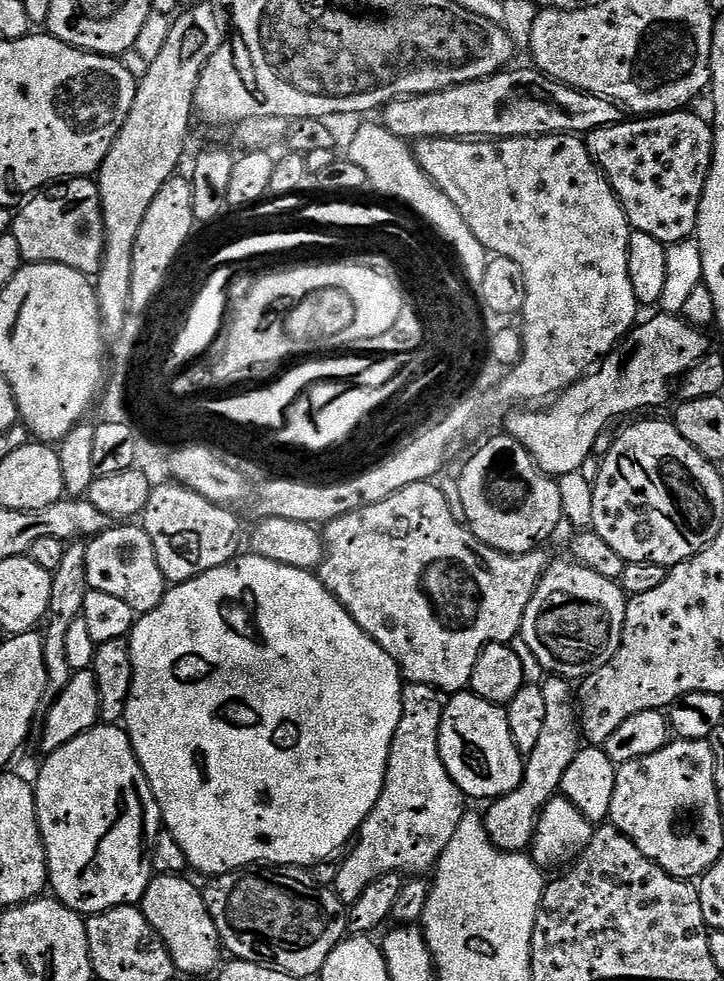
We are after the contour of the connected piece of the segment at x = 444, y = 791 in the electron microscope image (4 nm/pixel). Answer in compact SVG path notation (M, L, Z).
M408 682L404 685L402 706L402 718L398 722L398 730L394 730L394 742L390 746L382 794L374 810L370 810L370 814L364 819L355 841L356 849L338 864L334 891L336 897L346 906L355 904L362 890L366 890L370 882L382 878L382 874L424 874L427 868L428 871L435 869L436 861L446 850L446 846L450 846L450 838L454 838L454 830L458 830L464 820L466 797L454 782L454 778L450 778L440 757L440 723L445 706L442 693L425 684Z

